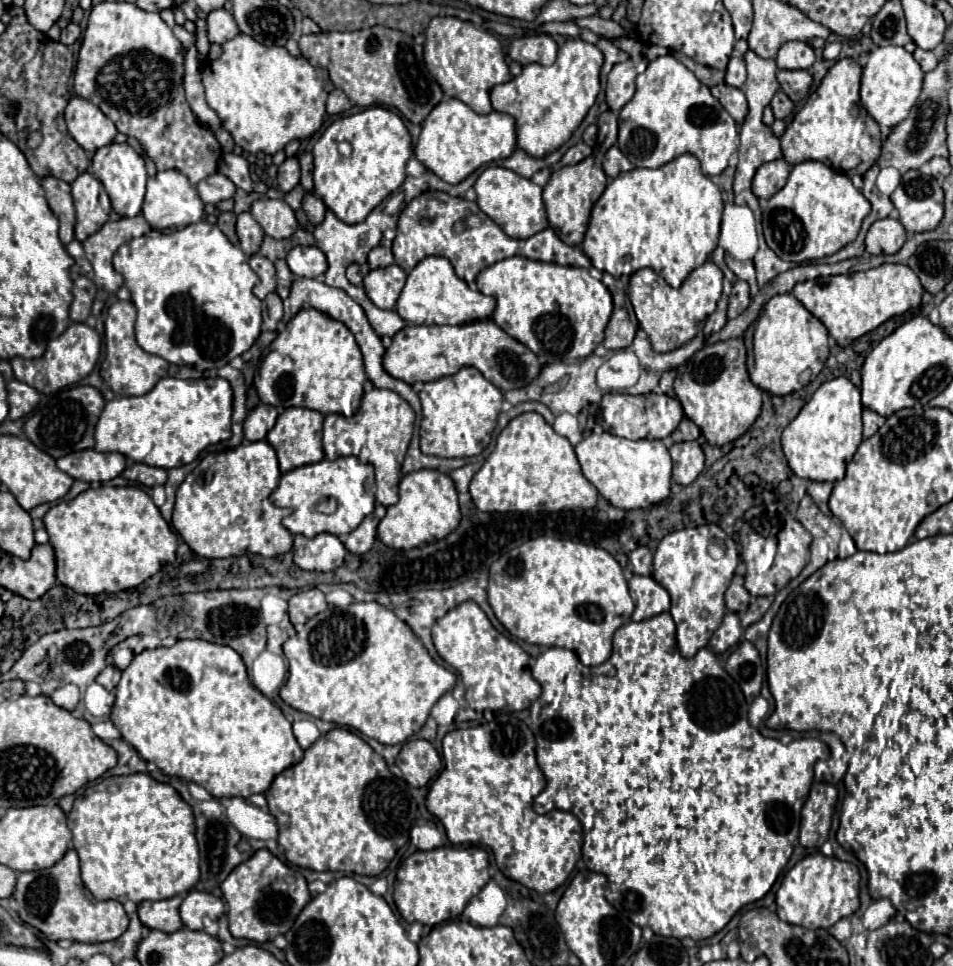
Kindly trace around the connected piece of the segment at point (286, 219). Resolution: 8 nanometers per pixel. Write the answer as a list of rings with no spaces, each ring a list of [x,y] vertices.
[[[269,197],[257,199],[251,205],[251,215],[273,239],[291,237],[297,229],[295,213],[283,199],[269,199]]]

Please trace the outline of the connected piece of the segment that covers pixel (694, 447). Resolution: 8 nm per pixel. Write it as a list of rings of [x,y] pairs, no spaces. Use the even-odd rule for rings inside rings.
[[[683,441],[671,445],[673,459],[673,481],[679,485],[693,483],[705,465],[705,453],[699,441]]]

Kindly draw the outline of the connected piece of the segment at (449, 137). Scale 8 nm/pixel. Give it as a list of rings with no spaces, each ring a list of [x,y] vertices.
[[[443,99],[423,121],[421,135],[413,147],[413,155],[445,183],[457,185],[481,165],[509,157],[515,145],[517,137],[511,115],[499,111],[479,115],[459,99]]]

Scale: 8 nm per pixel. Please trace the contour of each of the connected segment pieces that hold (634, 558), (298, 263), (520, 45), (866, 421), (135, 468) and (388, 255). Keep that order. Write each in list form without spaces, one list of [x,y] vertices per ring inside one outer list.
[[[637,547],[628,554],[628,565],[635,575],[651,575],[653,571],[653,553],[649,547]]]
[[[297,245],[289,251],[289,257],[287,257],[287,263],[289,263],[289,269],[295,273],[295,275],[301,275],[301,277],[319,277],[327,271],[327,259],[325,259],[325,253],[319,249],[319,247],[303,247],[303,245]]]
[[[523,35],[511,43],[509,55],[521,65],[553,65],[557,49],[559,45],[549,35]]]
[[[865,407],[865,409],[863,409],[863,439],[875,435],[877,429],[879,429],[879,425],[883,425],[883,421],[885,421],[883,415],[879,415],[879,413],[875,413],[873,409]]]
[[[129,461],[123,471],[123,477],[129,481],[135,481],[139,485],[145,485],[145,487],[155,487],[155,485],[163,485],[167,481],[167,471],[161,467],[151,467],[145,463]]]
[[[375,247],[375,249],[371,249],[371,253],[369,253],[369,267],[371,269],[379,269],[379,267],[387,267],[387,265],[393,265],[395,263],[395,257],[393,257],[393,253],[389,251],[389,249],[385,249],[385,247]]]

